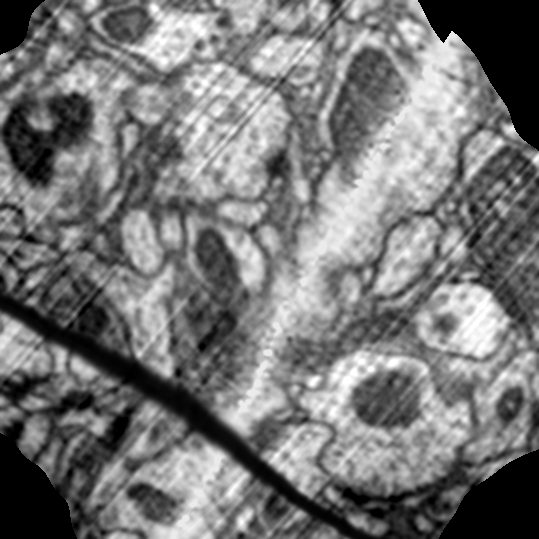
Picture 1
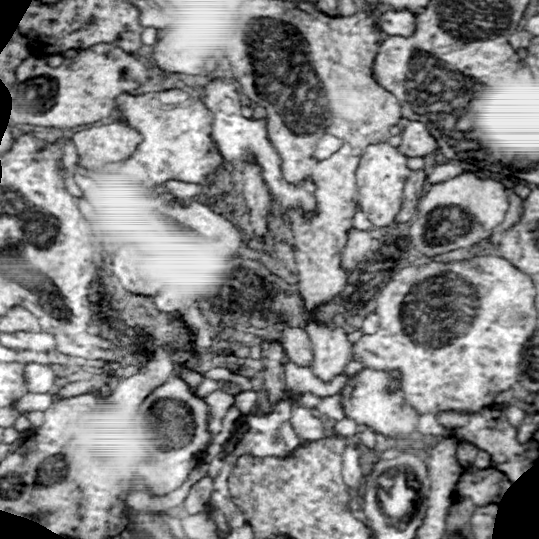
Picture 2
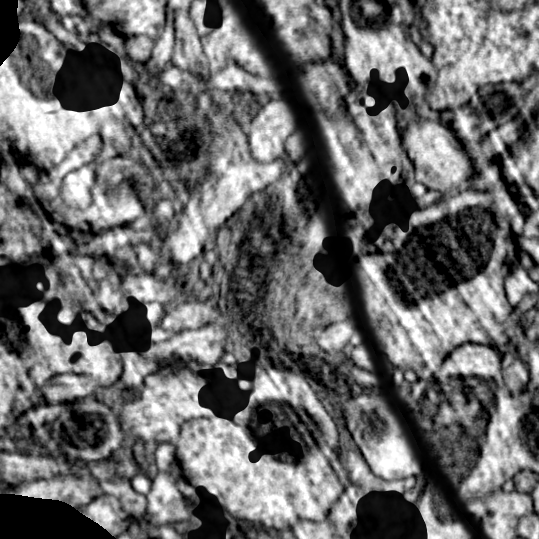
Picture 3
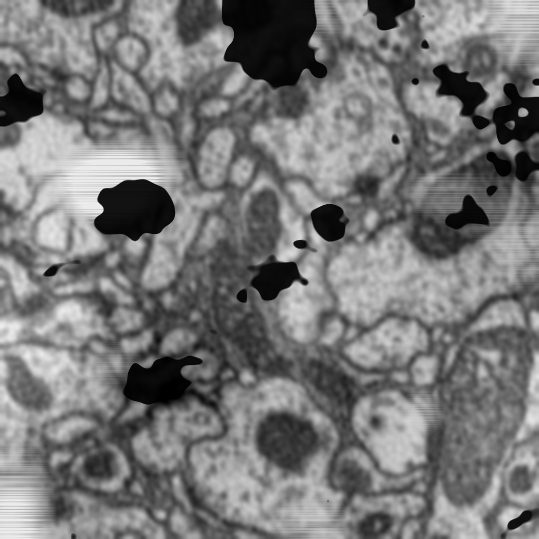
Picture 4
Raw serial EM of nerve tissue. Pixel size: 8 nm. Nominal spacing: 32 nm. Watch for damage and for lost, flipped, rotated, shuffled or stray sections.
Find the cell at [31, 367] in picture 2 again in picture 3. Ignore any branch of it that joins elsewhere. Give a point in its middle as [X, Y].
[139, 50]

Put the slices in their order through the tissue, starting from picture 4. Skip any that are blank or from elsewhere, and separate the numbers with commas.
4, 1, 3, 2

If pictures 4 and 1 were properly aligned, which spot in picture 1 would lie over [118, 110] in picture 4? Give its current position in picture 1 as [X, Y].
[33, 275]

